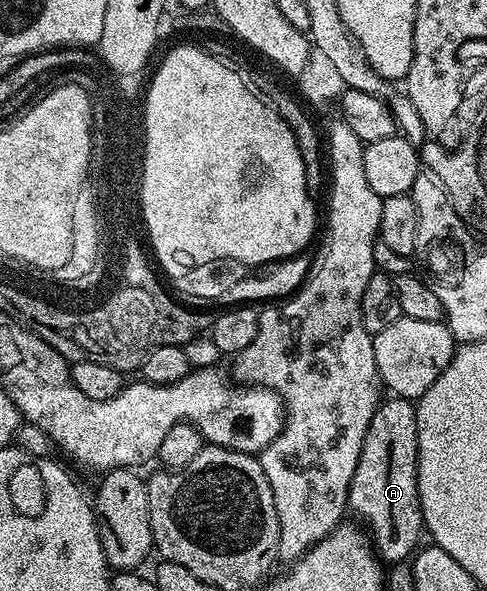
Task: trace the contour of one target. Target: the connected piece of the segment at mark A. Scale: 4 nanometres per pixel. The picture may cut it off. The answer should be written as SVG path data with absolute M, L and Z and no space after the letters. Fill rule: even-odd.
M387 398L380 403L379 408L373 414L373 422L369 422L369 430L365 434L365 442L361 446L361 458L358 459L357 470L354 471L353 482L350 483L350 494L348 496L348 507L359 514L363 519L369 521L368 531L376 546L376 553L386 563L392 564L406 561L418 547L420 536L423 536L423 511L420 508L420 494L417 490L417 418L415 417L415 404L410 400L402 398Z

